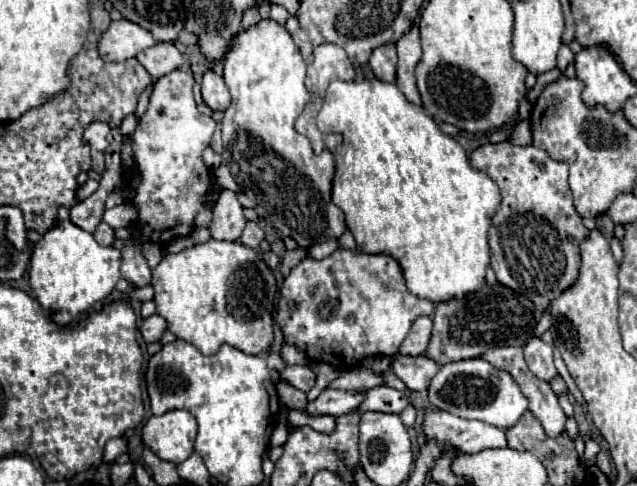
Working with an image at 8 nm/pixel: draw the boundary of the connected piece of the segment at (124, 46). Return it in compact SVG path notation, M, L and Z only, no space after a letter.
M120 19L112 21L102 33L98 41L98 53L104 61L126 61L152 45L156 45L152 33L132 21Z

